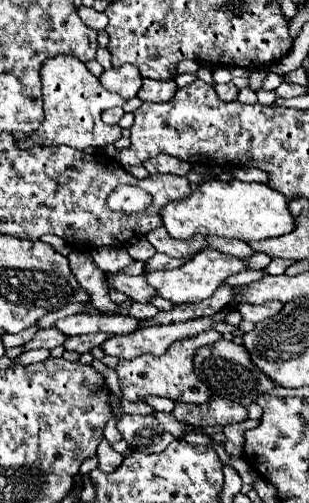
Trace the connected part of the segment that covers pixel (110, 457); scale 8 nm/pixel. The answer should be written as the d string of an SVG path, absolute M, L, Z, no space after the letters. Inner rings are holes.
M102 439L100 441L100 445L98 445L98 461L100 461L100 465L98 465L98 469L100 471L106 471L106 473L110 473L110 471L114 471L120 463L122 463L122 455L120 453L116 453L110 445L108 445L108 439Z

